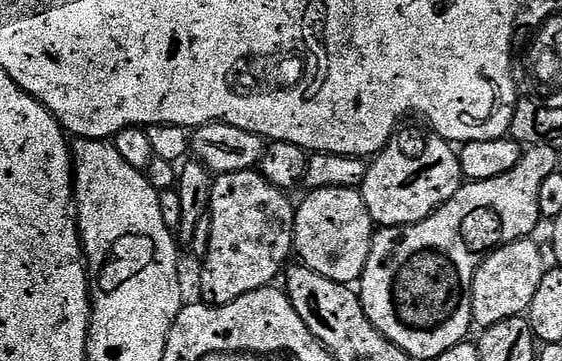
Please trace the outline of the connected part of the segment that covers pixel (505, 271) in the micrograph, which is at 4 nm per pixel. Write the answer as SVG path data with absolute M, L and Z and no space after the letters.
M512 241L499 249L493 249L477 267L472 291L472 320L477 326L487 327L527 314L545 270L539 254L539 244L533 241Z

